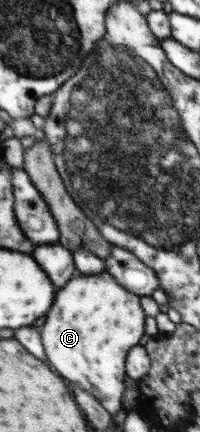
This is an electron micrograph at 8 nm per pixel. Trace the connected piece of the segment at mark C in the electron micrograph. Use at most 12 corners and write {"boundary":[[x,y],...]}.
{"boundary":[[78,273],[42,327],[50,365],[122,406],[141,297]]}

